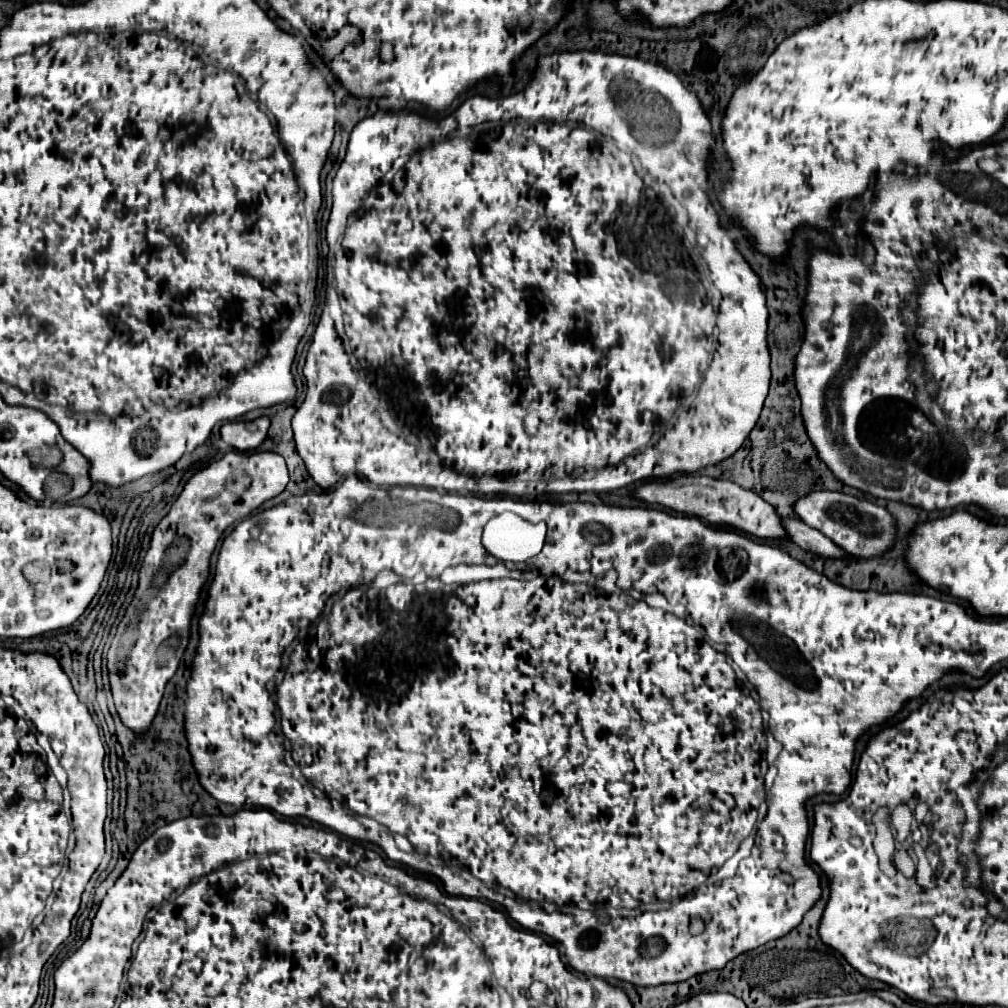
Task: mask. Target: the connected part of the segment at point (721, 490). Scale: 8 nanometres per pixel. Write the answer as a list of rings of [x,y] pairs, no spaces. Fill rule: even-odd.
[[[681,475],[667,483],[645,483],[635,495],[647,503],[661,503],[679,513],[689,513],[705,519],[711,525],[731,525],[739,531],[745,531],[759,539],[779,539],[787,537],[783,533],[783,525],[779,525],[779,513],[773,505],[763,501],[755,491],[743,489],[731,481],[719,481],[699,475]]]

